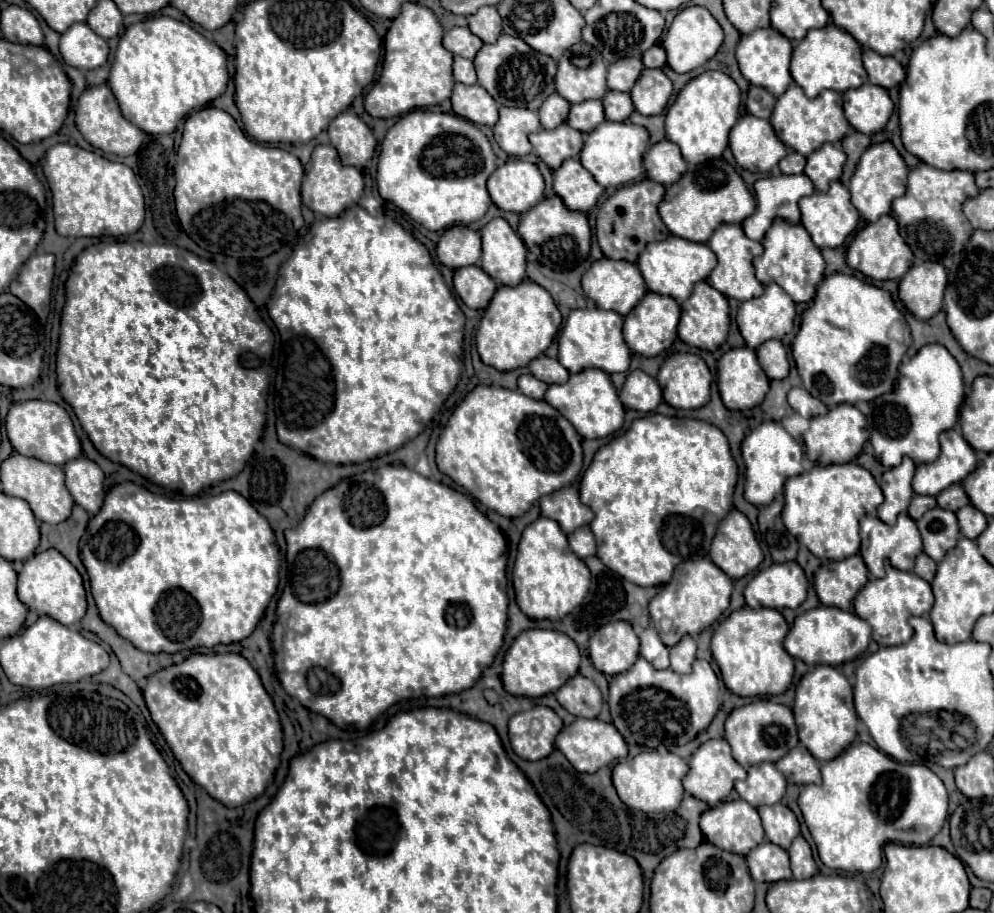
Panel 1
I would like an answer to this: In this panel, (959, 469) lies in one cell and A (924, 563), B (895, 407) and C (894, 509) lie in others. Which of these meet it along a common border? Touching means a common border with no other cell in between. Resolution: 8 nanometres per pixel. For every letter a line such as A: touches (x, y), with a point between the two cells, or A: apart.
A: apart
B: touches (940, 447)
C: touches (911, 480)

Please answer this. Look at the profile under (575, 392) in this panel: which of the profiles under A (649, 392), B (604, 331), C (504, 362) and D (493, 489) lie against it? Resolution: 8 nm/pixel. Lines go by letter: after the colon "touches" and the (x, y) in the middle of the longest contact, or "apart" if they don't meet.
A: touches (621, 401)
B: touches (592, 368)
C: apart
D: touches (564, 417)

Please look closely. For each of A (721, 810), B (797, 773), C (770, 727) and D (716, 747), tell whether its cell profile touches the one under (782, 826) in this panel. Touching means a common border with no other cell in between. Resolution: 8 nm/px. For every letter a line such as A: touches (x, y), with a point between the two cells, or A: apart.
A: touches (761, 823)
B: apart
C: apart
D: apart

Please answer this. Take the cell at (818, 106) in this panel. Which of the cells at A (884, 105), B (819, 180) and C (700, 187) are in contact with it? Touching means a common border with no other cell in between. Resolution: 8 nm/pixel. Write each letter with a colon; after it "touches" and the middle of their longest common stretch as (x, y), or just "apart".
A: touches (844, 112)
B: touches (823, 144)
C: apart

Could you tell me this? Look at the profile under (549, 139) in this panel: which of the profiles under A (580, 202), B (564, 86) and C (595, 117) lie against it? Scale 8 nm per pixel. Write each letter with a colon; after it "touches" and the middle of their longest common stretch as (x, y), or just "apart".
A: touches (564, 160)
B: apart
C: touches (574, 128)

